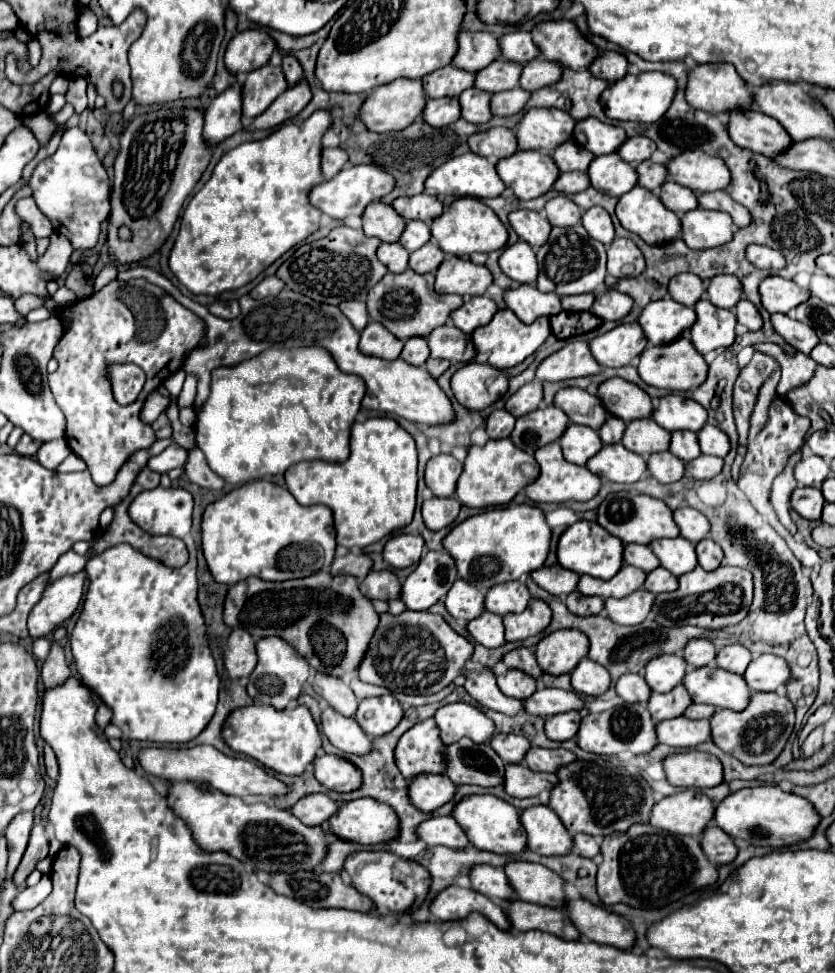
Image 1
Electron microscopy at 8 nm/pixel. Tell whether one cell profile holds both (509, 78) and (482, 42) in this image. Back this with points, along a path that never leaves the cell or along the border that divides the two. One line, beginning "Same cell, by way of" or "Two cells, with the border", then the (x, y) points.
Two cells, with the border (475, 73), (492, 64), (493, 60), (496, 60), (499, 56)

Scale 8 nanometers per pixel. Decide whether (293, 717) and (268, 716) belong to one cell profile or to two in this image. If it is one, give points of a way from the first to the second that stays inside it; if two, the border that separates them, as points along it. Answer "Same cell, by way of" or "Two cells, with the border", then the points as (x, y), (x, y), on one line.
Same cell, by way of (284, 721)

